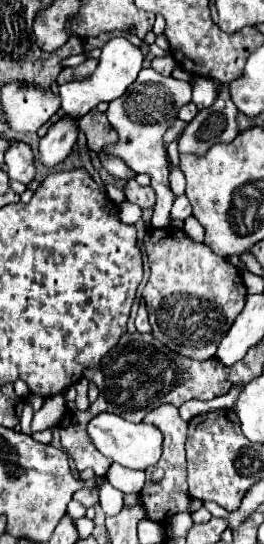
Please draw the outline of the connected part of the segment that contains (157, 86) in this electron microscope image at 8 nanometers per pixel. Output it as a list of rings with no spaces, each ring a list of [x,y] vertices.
[[[153,68],[141,70],[137,80],[127,88],[127,92],[109,102],[107,118],[113,128],[117,128],[119,142],[115,146],[105,146],[105,150],[99,152],[99,158],[115,156],[121,158],[133,172],[147,172],[151,176],[151,188],[157,194],[155,212],[151,218],[153,228],[165,228],[169,226],[169,210],[173,204],[173,194],[169,190],[169,168],[167,168],[167,148],[161,142],[167,126],[177,118],[177,110],[191,102],[191,84],[183,80],[175,80],[171,76],[161,76]]]

